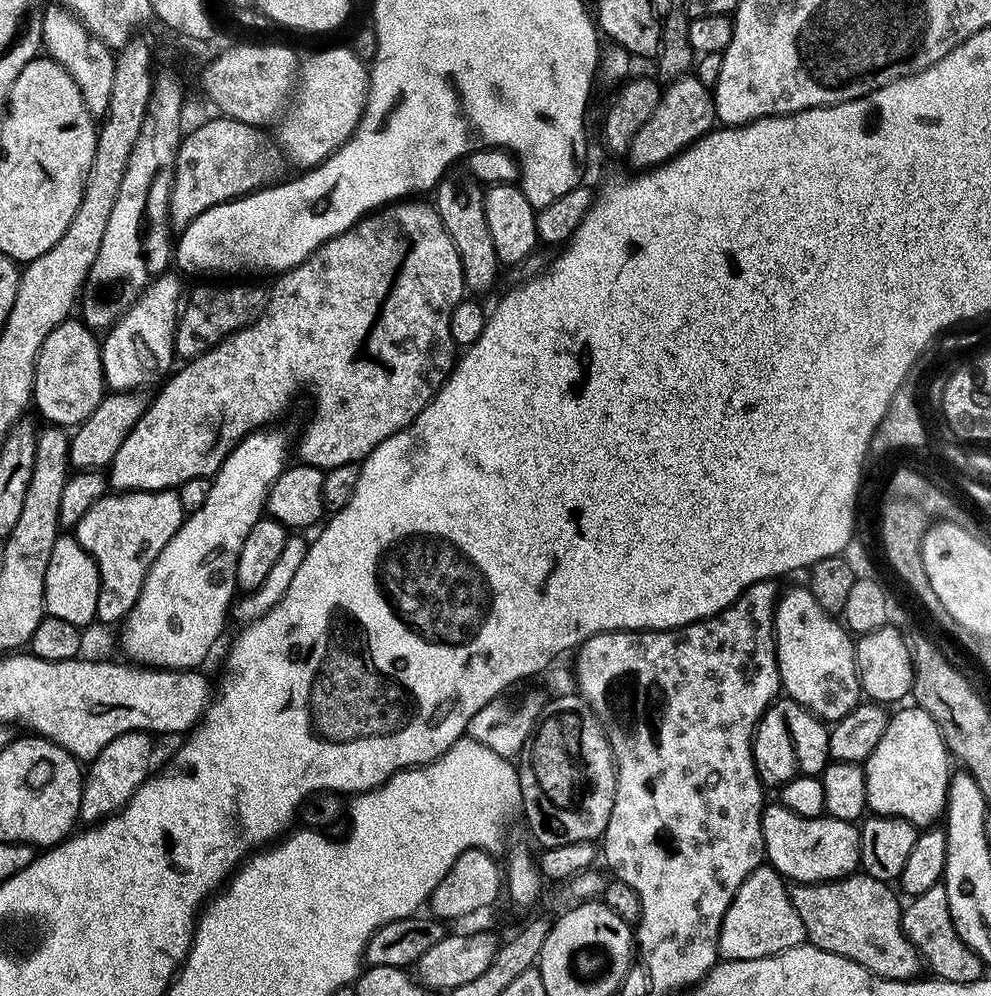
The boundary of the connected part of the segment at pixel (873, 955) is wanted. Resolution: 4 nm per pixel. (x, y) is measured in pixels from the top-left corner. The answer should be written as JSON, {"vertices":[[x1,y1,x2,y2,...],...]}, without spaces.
{"vertices":[[853,874,842,880,823,880,820,884,793,883,792,905,802,918,807,943,815,948,850,958,875,976,887,980,910,980,922,968,920,953,906,938,900,925,902,900,892,893,891,883]]}

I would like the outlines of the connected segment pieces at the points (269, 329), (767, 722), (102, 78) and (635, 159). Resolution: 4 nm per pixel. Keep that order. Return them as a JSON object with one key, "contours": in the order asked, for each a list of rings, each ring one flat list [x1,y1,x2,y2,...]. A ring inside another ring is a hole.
{"contours":[[[393,202,379,210,373,211,371,214,359,220,353,228,347,228,342,234,338,234,333,240,327,240,321,248,316,249,308,259,302,261,296,268,290,268,287,272,277,275,275,277,276,285,273,286,272,292,267,293,266,303,263,312,248,325,247,328,241,328,239,332,235,332,233,336,228,337,227,340,220,341,219,344,215,344,213,348,209,348,208,351,202,353,200,356,189,359,188,364,181,372,178,370,173,371,171,375,167,377,159,385,156,397,151,397,150,403,144,412,144,416,141,420,134,425,130,430,129,436,122,442,122,446,118,448,118,452,114,454,114,458,110,467,107,469,107,483,111,485,117,493,123,494,126,492,167,492,169,490,179,489,180,485,186,483,188,480,198,479,200,477,211,478,216,475,217,470,222,466,222,462,232,453,232,449,244,439,250,432,263,429,292,399,295,398,296,392,300,392,303,388,309,388,312,391,312,417,308,420,308,425,304,428,304,433,300,436,300,456,299,459,305,464,314,466,315,468,329,469,334,466,342,466,343,464,351,464,353,462,363,461,364,457,372,451,374,446,378,446,386,438,390,438,394,433,400,432,406,426,410,426,418,418,418,414,422,414,422,410,428,405,432,397,436,395,436,392,440,389,441,384,448,379,450,373,452,373,453,367,458,359,458,346,452,341,452,335,450,334,450,314,454,314,454,306,458,306,458,302,465,299,466,289,464,284,464,270,463,262,460,261,459,252,456,249,454,242,451,240,450,234,446,230,446,226,443,225,442,218,439,217,438,212,431,203,428,204,412,204,416,202]],[[787,698,777,699,766,710,752,740,752,757,760,779,768,786,779,786,795,776,815,776,829,763,828,728,820,717]],[[63,6,45,7,42,30,44,31,43,51,51,59,57,60,72,75,82,90,86,106,91,110,93,117,103,117,108,111,111,91,114,90,116,56,113,49,109,48,107,44,103,44,97,36,92,35,88,31,88,27]],[[695,74,677,78,660,93,660,101,650,118,631,141,626,160,636,168,635,171,647,171,667,163,679,152,683,152,698,138,717,127,716,98,713,89,701,82]]]}

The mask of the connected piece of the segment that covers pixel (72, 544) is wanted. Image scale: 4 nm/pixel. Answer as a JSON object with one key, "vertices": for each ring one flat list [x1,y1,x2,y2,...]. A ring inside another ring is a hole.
{"vertices":[[57,535,54,550,50,550,50,562,46,566,45,613,54,618,62,618,65,622,74,622,74,626,81,630,87,629,87,624,96,620,99,593,100,571,96,559,82,550,75,535]]}

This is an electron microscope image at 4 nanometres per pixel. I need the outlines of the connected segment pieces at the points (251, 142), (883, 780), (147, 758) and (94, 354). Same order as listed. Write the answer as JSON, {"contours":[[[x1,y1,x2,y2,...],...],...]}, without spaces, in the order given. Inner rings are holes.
{"contours":[[[217,115,217,120,208,120,200,124,192,133,185,135,180,142,180,153,176,156,176,177,172,180,172,197,168,203,168,211,177,225,190,223,198,214,202,214,214,204,222,204,225,200,235,200,271,185,280,172,281,153,263,136,259,127,231,120,229,116]],[[915,706,899,708,889,715,886,734,882,734,878,746,874,746,874,754,863,763,867,811,878,816,897,816,924,830,943,817,948,802,950,768,940,764,944,739,934,718]],[[127,732,110,746,106,746,87,765,80,803,80,820,99,822,105,816,113,816,128,805,128,800,136,793,142,781,150,775,148,767,152,764,152,740,147,732]],[[80,318,64,320,42,342,42,350,36,359,36,373,32,387,32,404,48,419,47,423,72,430,86,422,101,399,101,341,97,333]]]}

